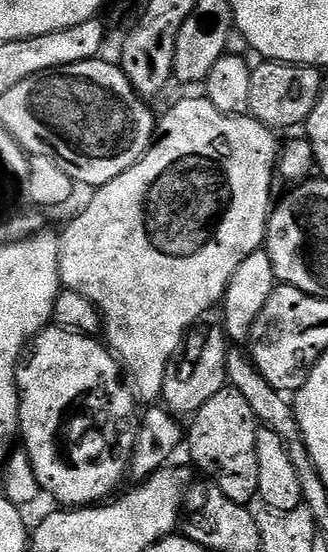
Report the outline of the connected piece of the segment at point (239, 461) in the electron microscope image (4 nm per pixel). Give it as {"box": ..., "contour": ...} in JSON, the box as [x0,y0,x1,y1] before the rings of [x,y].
{"box":[188,385,260,506],"contour":[[[227,385],[200,412],[196,412],[194,417],[188,422],[188,446],[190,442],[190,458],[210,477],[209,481],[228,500],[236,500],[236,504],[250,506],[258,498],[258,485],[260,484],[260,460],[256,460],[256,436],[260,429],[258,418],[252,412],[248,400],[240,396],[231,385]]]}

